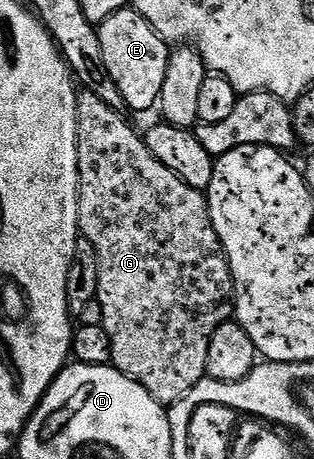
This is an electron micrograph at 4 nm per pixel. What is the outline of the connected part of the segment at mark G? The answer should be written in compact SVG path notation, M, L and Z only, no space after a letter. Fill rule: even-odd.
M84 89L77 93L77 164L79 165L79 181L77 182L77 226L80 238L91 241L97 258L97 272L99 273L99 285L97 286L97 302L102 306L102 329L111 337L112 366L118 371L131 377L155 401L162 405L172 405L179 401L200 379L206 378L207 349L211 349L211 333L219 329L219 325L230 322L235 315L235 296L233 293L233 278L229 268L229 259L225 256L223 245L219 241L219 233L215 233L215 225L211 221L209 212L209 200L206 192L191 189L163 161L159 161L147 149L142 132L136 131L131 124L125 120L122 112L111 109L111 105L103 102L99 96Z

